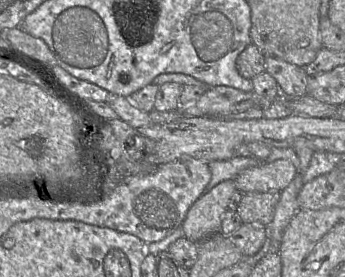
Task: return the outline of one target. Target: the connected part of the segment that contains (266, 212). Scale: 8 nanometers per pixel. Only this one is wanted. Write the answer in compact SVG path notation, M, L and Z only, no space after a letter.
M281 192L245 193L236 210L243 224L268 226L274 216Z

